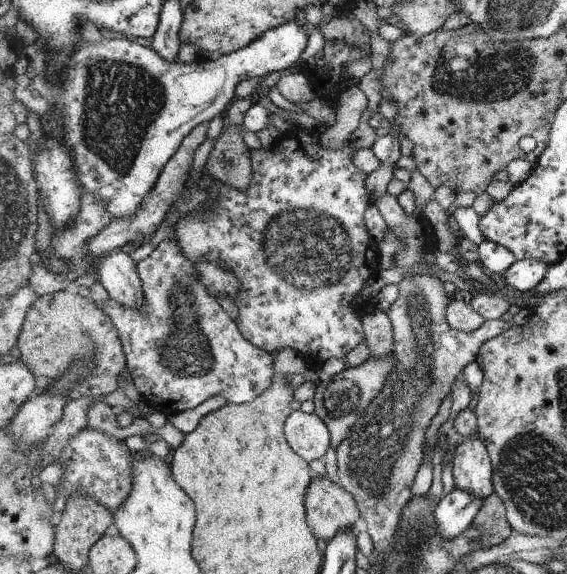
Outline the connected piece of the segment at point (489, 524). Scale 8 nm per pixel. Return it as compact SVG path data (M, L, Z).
M495 492L484 499L484 505L472 525L480 531L481 535L498 533L504 538L508 538L512 530L506 518L505 504Z

